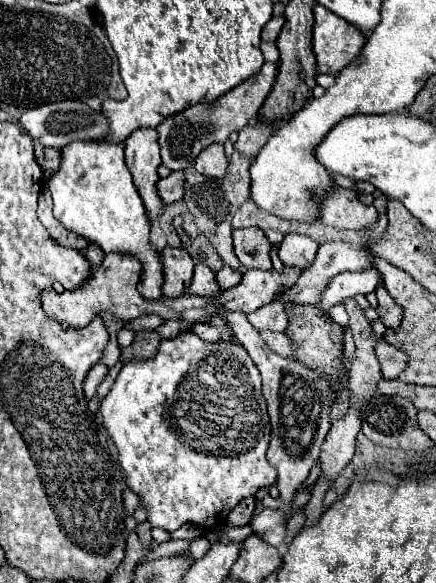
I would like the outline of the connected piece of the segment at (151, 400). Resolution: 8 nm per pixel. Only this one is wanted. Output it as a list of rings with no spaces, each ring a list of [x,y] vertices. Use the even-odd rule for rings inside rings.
[[[186,331],[180,333],[174,339],[162,339],[158,353],[152,359],[132,359],[124,363],[120,375],[116,377],[112,391],[102,399],[100,403],[100,413],[102,413],[102,423],[112,437],[114,445],[118,447],[120,453],[120,467],[126,473],[126,483],[128,487],[142,499],[142,507],[148,509],[150,517],[148,523],[152,527],[160,527],[164,531],[176,531],[178,527],[190,523],[196,527],[204,529],[218,529],[226,523],[228,511],[232,511],[242,499],[256,495],[264,487],[272,487],[276,481],[276,471],[266,461],[266,449],[270,443],[270,419],[266,411],[266,399],[262,397],[260,389],[260,371],[256,369],[254,361],[248,357],[244,347],[238,341],[218,341],[218,343],[208,343],[202,341],[196,333]]]

